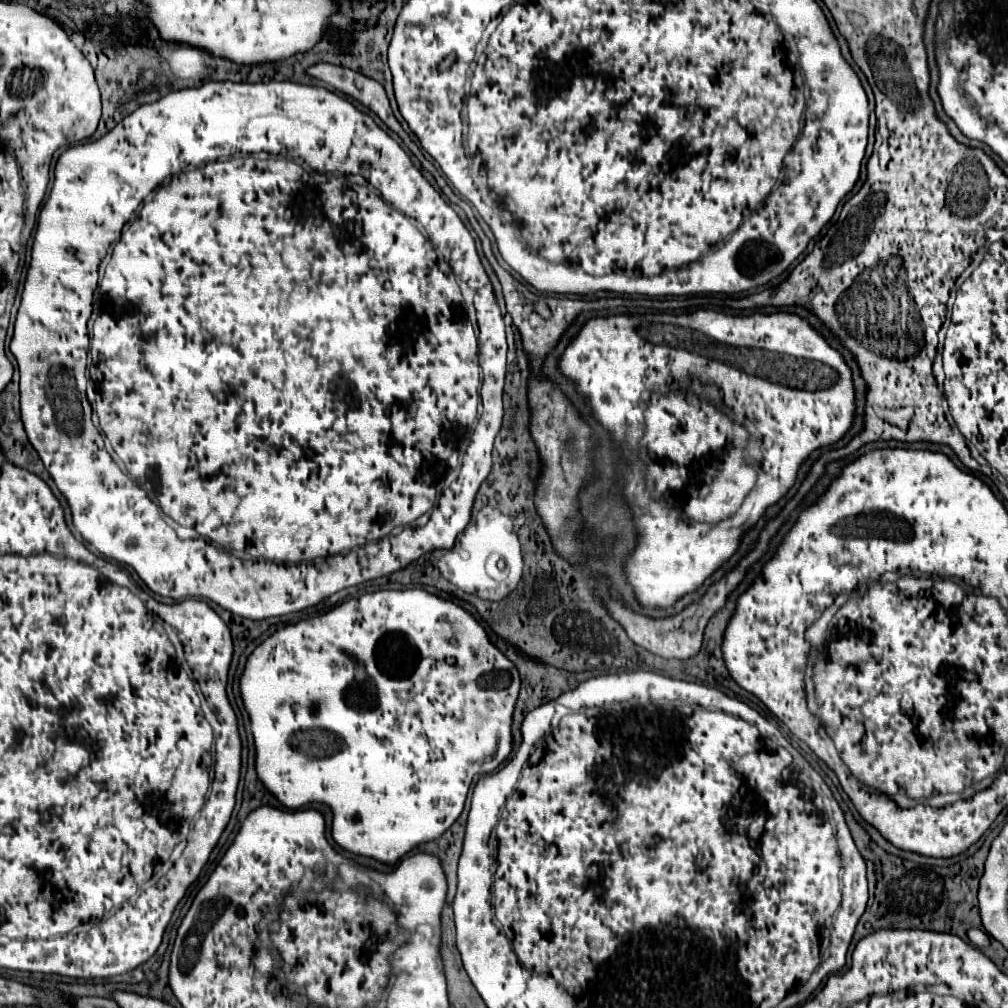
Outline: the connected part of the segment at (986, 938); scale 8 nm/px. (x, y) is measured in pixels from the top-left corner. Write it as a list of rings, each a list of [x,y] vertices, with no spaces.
[[[971,928],[967,932],[967,936],[971,944],[976,947],[987,947],[990,945],[990,936],[983,930],[978,928]]]

